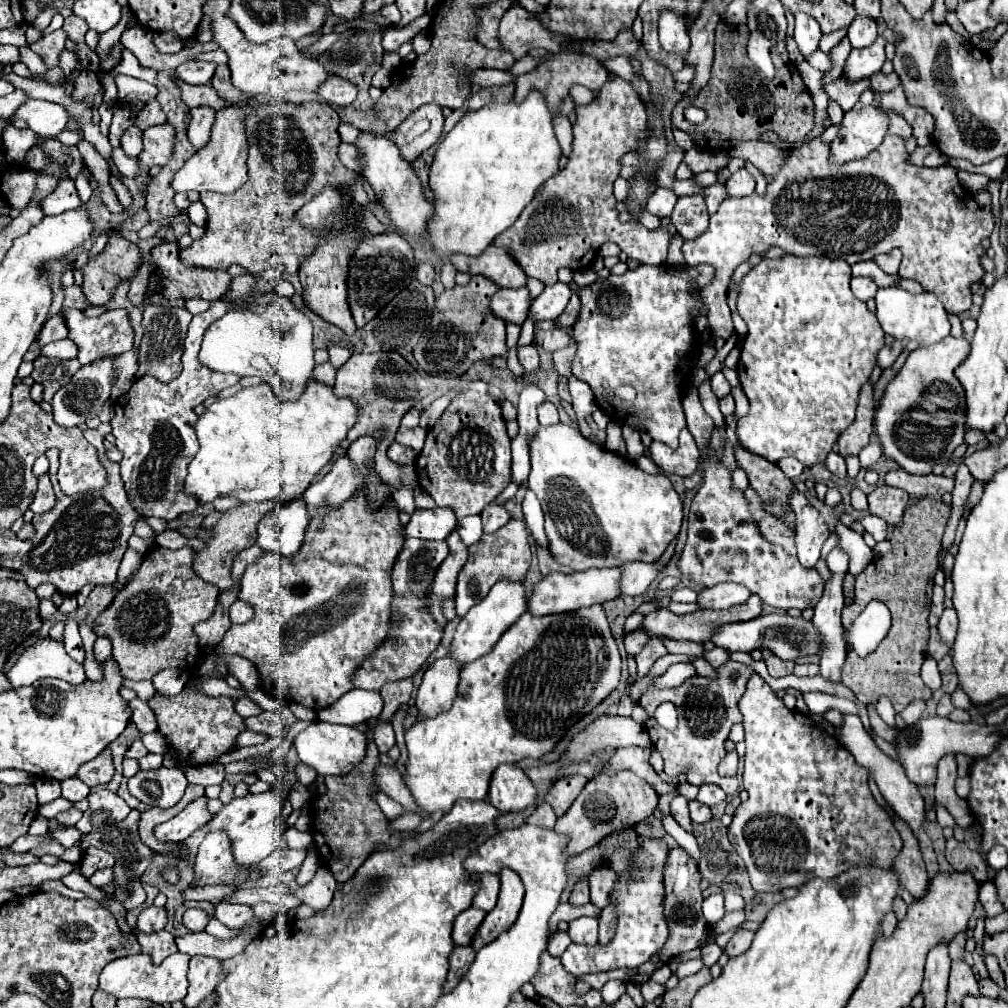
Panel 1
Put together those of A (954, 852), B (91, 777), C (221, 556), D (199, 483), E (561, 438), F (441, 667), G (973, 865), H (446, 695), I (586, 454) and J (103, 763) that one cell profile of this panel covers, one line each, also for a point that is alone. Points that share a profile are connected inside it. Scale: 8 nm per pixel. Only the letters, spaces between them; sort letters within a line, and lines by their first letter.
A G
B J
C
D
E I
F H

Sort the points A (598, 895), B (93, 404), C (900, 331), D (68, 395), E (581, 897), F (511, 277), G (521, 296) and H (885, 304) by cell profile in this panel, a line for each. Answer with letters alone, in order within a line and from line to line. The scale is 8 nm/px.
A
B D
C H
E
F
G

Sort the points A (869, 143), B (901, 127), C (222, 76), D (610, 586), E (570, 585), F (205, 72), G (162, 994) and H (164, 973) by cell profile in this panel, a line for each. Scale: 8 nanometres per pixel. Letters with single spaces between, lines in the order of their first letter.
A
B
C
D E
F
G H

